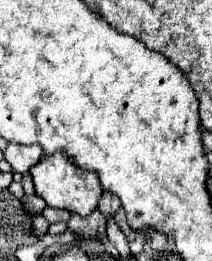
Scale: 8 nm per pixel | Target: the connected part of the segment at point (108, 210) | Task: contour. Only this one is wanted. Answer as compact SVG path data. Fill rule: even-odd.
M104 193L98 209L104 215L104 219L112 219L116 215L116 211L120 209L120 199L116 199L116 195L112 195L112 193Z

